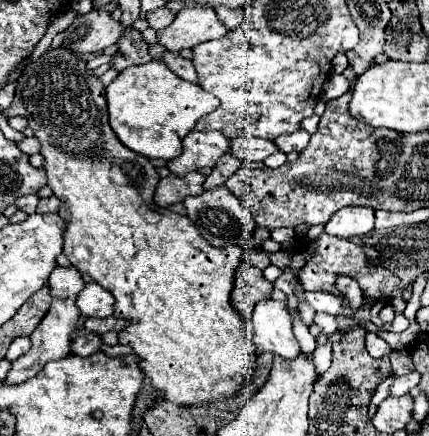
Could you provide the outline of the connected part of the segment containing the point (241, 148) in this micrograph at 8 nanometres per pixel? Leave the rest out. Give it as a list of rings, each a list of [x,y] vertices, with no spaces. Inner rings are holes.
[[[242,136],[242,138],[232,140],[230,152],[232,152],[234,156],[238,156],[240,160],[262,162],[262,160],[266,160],[270,154],[278,152],[278,146],[274,146],[272,140],[258,140],[258,138]]]

